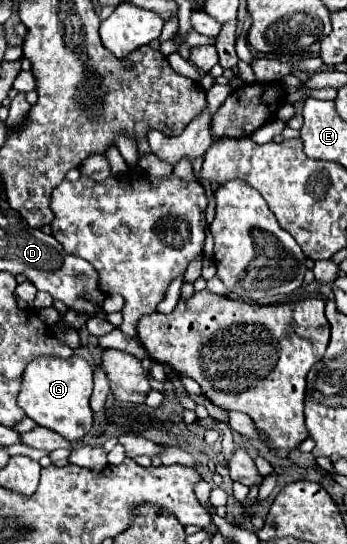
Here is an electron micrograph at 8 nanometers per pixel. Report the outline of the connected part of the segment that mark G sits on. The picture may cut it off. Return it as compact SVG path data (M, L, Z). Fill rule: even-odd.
M41 356L25 368L17 404L39 426L45 426L61 434L65 440L73 442L81 440L91 430L93 422L93 412L89 408L91 390L93 390L93 368L89 366L87 360L79 356L71 356L67 360Z

